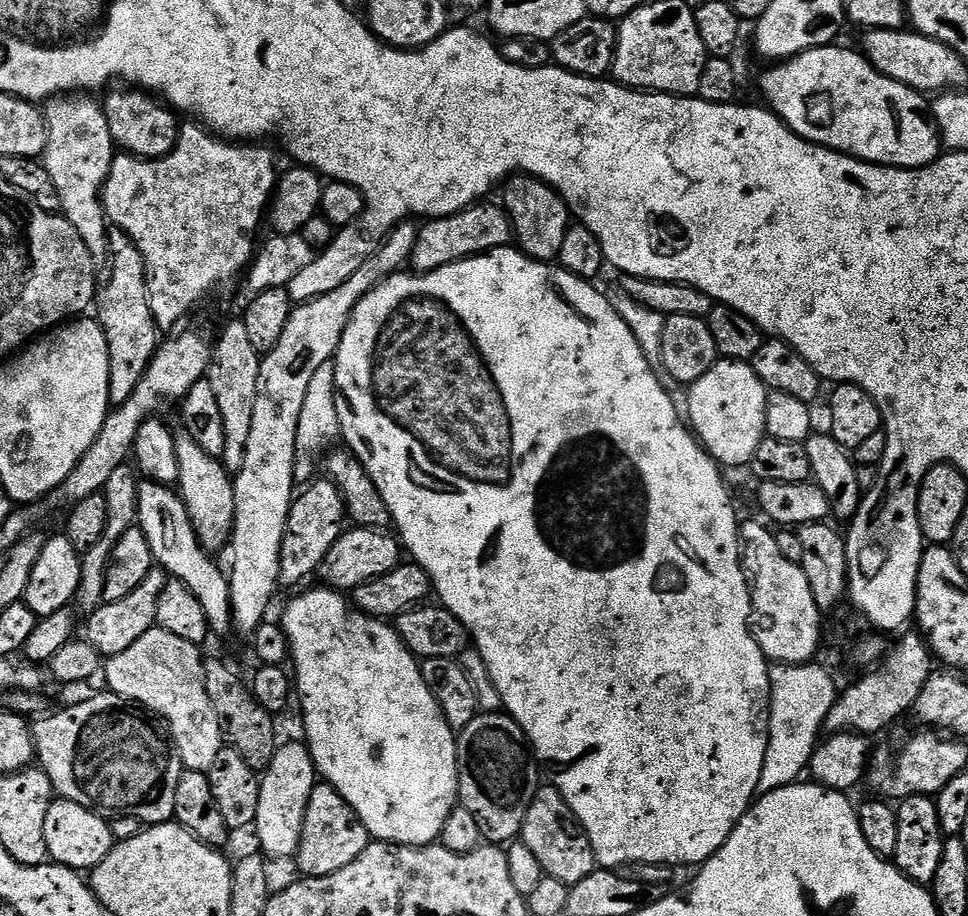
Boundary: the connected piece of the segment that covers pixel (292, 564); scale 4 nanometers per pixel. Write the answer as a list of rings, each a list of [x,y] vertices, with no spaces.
[[[316,478],[305,488],[308,489],[304,493],[301,491],[293,499],[286,522],[286,534],[280,555],[280,578],[285,585],[304,580],[311,572],[313,575],[319,569],[322,558],[326,558],[330,546],[334,546],[334,542],[338,542],[338,538],[346,530],[345,525],[340,525],[345,523],[346,513],[338,486],[327,478]]]

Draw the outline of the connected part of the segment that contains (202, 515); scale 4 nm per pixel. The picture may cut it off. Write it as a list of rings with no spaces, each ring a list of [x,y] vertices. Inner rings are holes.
[[[187,434],[176,436],[178,454],[178,495],[186,506],[186,514],[196,531],[201,548],[209,554],[217,554],[229,547],[234,522],[234,480],[217,457],[206,454],[194,438]]]

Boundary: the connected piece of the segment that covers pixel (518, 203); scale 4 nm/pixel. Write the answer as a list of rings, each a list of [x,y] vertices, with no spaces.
[[[513,174],[502,185],[502,207],[512,220],[512,231],[519,251],[533,260],[552,262],[559,257],[570,223],[568,204],[549,184],[536,176]]]

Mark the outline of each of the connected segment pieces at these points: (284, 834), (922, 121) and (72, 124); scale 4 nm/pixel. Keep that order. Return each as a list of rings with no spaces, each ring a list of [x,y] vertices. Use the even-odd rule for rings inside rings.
[[[281,743],[270,766],[262,773],[254,833],[256,832],[257,838],[260,839],[259,851],[269,857],[270,855],[295,857],[306,806],[318,782],[316,763],[308,753],[307,743],[299,743]]]
[[[829,46],[826,48],[811,48],[809,52],[800,52],[796,56],[790,56],[783,62],[776,62],[772,68],[760,80],[760,88],[764,91],[767,107],[775,112],[793,132],[796,132],[803,140],[810,141],[811,144],[820,144],[824,148],[832,148],[835,152],[842,152],[845,156],[853,156],[856,160],[865,160],[867,164],[882,164],[885,168],[924,168],[927,164],[933,164],[942,155],[942,141],[940,139],[940,129],[936,126],[936,121],[932,119],[932,110],[929,101],[921,93],[915,92],[912,88],[907,88],[902,82],[891,80],[878,72],[874,65],[868,61],[867,56],[859,51],[851,52],[848,48],[836,48]]]
[[[65,94],[47,101],[43,114],[48,141],[42,163],[58,189],[58,202],[64,219],[78,230],[78,238],[86,242],[86,250],[90,250],[93,261],[100,262],[108,255],[110,225],[104,214],[102,197],[114,159],[114,145],[103,107],[97,101],[95,104],[92,98],[88,94]]]

